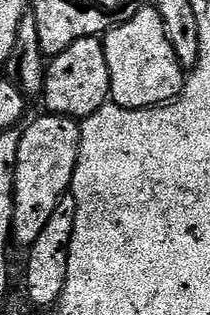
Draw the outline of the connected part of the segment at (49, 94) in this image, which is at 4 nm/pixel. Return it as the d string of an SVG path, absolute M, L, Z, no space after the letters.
M98 36L73 42L47 65L41 100L42 103L47 103L46 111L52 116L70 116L72 120L82 122L97 110L101 110L101 106L108 103L111 95L109 62L105 58L103 41Z

